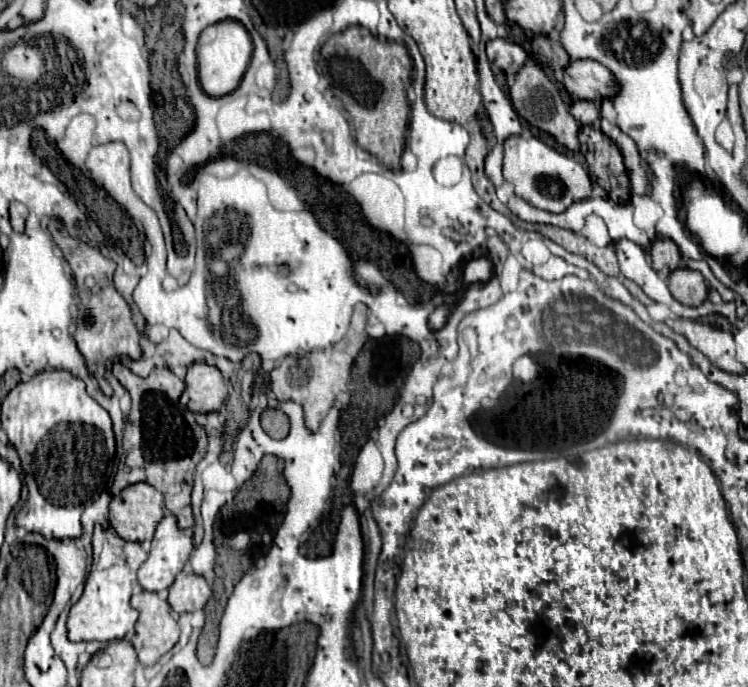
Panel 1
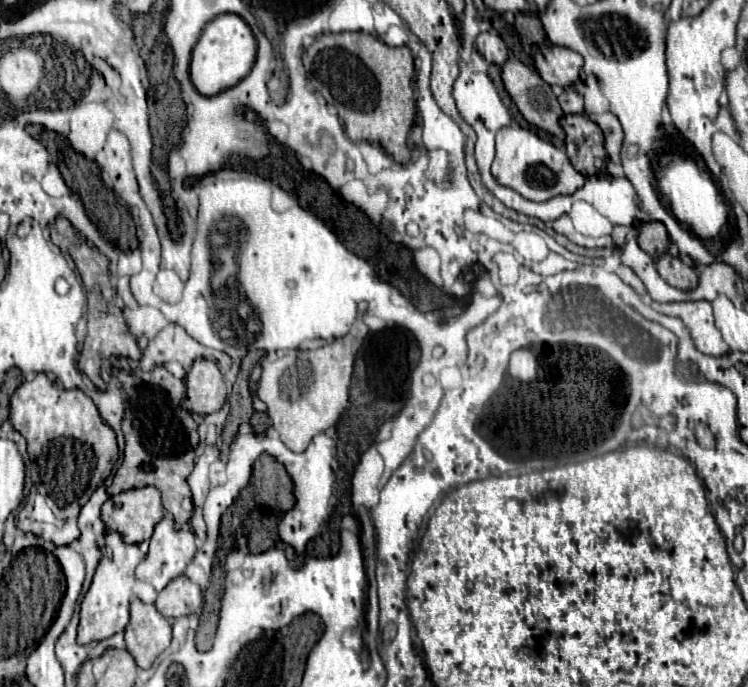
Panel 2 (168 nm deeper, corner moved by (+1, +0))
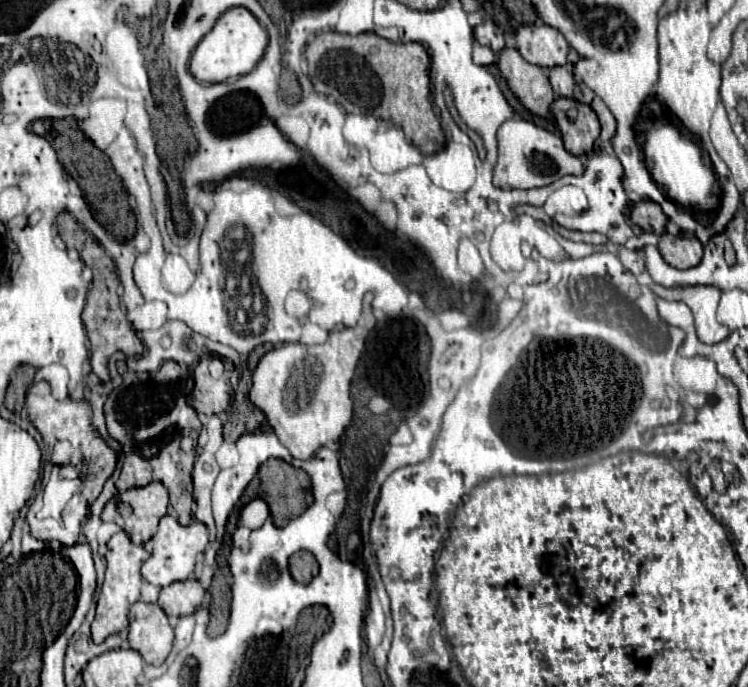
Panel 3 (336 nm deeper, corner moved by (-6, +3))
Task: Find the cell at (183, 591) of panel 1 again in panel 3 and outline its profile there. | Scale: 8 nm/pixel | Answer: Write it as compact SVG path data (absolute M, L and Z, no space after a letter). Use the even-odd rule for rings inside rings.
M187 579L187 581L177 581L173 585L167 585L161 589L157 605L171 617L181 617L181 615L191 615L205 597L205 589L201 587L199 581Z

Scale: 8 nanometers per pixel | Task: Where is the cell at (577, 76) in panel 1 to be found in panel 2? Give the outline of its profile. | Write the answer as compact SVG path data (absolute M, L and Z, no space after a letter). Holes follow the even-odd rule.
M534 48L534 62L538 74L548 84L558 84L560 88L570 88L580 80L580 70L584 66L584 58L568 48Z

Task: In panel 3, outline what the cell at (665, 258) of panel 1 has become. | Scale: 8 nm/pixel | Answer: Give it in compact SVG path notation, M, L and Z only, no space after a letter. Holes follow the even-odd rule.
M643 199L641 203L635 203L631 207L631 223L639 225L643 231L651 231L651 233L659 235L665 231L667 217L655 201Z

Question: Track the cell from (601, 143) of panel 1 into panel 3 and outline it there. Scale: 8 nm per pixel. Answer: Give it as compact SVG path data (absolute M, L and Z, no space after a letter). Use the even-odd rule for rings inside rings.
M559 97L551 103L551 113L557 121L565 149L569 153L581 155L581 153L587 153L593 149L595 139L599 137L599 119L595 117L595 111L589 105L579 103L575 99ZM569 109L577 109L575 121L571 121L567 117Z

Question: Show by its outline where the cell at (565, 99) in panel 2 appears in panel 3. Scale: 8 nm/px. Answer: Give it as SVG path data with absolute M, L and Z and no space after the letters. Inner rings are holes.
M571 63L567 65L557 65L549 69L549 81L557 97L573 97L575 91L575 79L573 79L573 67Z

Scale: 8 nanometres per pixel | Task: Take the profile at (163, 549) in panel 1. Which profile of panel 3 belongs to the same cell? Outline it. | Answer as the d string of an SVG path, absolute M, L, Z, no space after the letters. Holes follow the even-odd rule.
M165 515L159 523L157 533L151 539L153 553L141 567L143 579L149 581L151 585L157 585L157 587L167 587L175 581L189 579L193 575L193 569L195 569L195 557L197 557L197 553L205 551L207 539L209 539L209 531L203 523L191 521L191 525L183 527L183 525L179 525L179 521L175 517Z

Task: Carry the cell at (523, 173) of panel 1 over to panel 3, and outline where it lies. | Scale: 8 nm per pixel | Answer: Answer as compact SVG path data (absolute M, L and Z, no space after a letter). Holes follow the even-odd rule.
M513 117L505 121L497 131L499 141L499 161L493 171L493 185L499 189L533 189L545 187L563 175L579 175L583 173L583 161L571 155L559 135L537 127L533 121L525 121L521 117Z

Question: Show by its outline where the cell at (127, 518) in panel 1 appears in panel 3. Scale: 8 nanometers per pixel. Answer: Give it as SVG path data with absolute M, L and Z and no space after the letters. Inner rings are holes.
M151 483L147 487L135 487L125 493L113 497L103 513L103 521L117 523L135 545L143 545L155 535L159 519L167 513L169 495L163 483ZM127 503L131 507L129 513L121 511L119 505Z

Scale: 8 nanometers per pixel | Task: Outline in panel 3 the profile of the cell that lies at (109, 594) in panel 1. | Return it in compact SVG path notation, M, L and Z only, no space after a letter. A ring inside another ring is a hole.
M123 531L115 533L109 539L107 553L105 553L105 559L107 559L105 583L101 589L101 597L97 601L95 621L91 625L91 633L93 633L95 643L103 643L109 635L127 629L127 625L129 625L127 623L127 611L135 601L139 601L139 591L141 591L141 583L143 583L139 569L147 557L149 557L149 553L141 545L133 545L131 539L127 537L127 533L123 533Z

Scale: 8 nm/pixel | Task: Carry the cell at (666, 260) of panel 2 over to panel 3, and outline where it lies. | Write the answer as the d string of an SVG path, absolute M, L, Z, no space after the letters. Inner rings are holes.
M661 233L659 235L659 251L663 259L677 267L677 269L689 269L691 265L699 263L699 257L703 257L703 245L695 235L689 233Z

